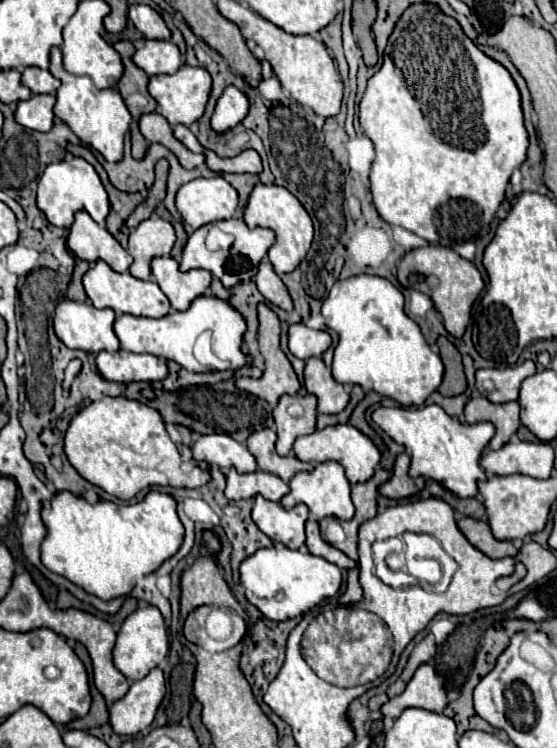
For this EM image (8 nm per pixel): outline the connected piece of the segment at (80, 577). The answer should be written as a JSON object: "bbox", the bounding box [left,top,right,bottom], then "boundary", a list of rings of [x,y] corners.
{"bbox":[41,492,185,600],"boundary":[[[61,492],[51,500],[49,506],[43,506],[43,522],[47,526],[47,538],[41,544],[41,562],[51,572],[65,576],[67,580],[101,600],[127,596],[135,582],[155,572],[167,558],[171,558],[185,538],[185,528],[177,516],[177,502],[173,496],[163,492],[149,492],[143,502],[133,506],[119,506],[103,500],[97,504],[89,504],[85,502],[85,498]]]}

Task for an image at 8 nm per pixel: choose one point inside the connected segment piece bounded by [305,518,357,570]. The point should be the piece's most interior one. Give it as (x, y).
(316, 544)

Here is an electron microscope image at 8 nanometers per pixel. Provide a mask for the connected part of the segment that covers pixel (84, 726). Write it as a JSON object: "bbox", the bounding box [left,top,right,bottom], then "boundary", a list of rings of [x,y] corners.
{"bbox":[75,698,109,730],"boundary":[[[95,698],[93,704],[91,704],[89,714],[83,716],[83,718],[79,718],[79,720],[75,722],[75,728],[79,728],[79,730],[89,730],[89,728],[93,728],[93,726],[103,726],[103,724],[107,724],[107,722],[109,722],[109,710],[107,710],[107,706],[105,706],[105,700],[103,700],[103,698]]]}

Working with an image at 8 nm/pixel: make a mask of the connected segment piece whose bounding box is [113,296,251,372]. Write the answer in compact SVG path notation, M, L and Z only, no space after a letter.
M201 296L187 310L183 310L183 312L173 310L163 318L145 318L145 316L121 314L115 318L113 330L115 330L123 350L137 352L137 354L139 352L155 354L155 356L165 358L165 360L173 360L191 372L207 372L207 366L201 366L193 356L193 344L195 344L197 336L205 330L213 330L215 352L223 354L219 358L225 358L231 364L231 370L237 370L237 368L251 362L251 356L245 356L241 352L241 342L243 342L243 334L245 334L243 316L237 310L233 310L227 302L223 302L215 296Z

